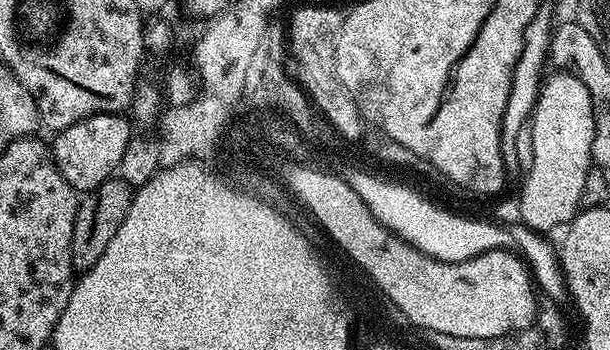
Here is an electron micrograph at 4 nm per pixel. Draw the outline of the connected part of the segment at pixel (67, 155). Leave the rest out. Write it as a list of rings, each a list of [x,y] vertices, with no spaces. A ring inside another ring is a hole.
[[[101,112],[68,126],[53,139],[52,155],[55,166],[60,170],[60,174],[64,174],[75,192],[85,194],[96,190],[96,186],[117,173],[120,158],[124,158],[124,150],[132,139],[132,124],[125,115]]]

